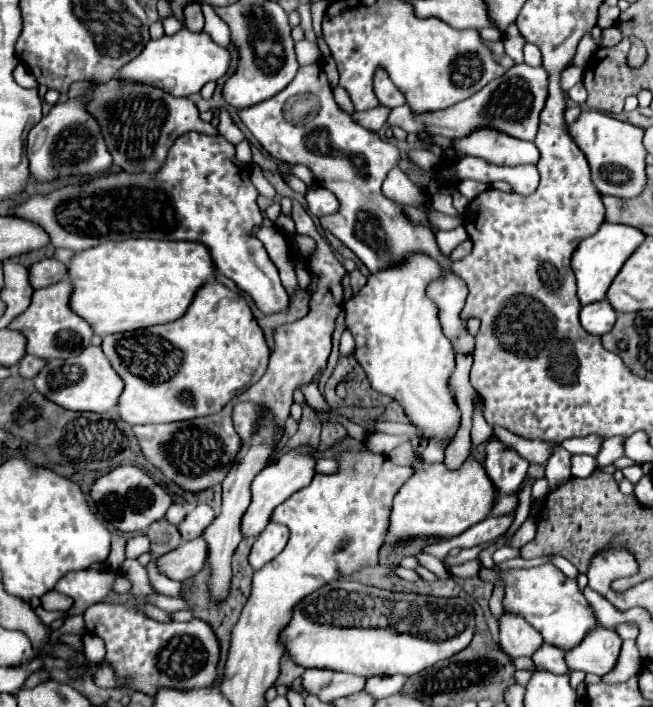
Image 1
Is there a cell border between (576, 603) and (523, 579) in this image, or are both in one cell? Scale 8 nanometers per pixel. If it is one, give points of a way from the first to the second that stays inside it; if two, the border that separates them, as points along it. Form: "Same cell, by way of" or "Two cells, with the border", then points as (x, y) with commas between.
Same cell, by way of (533, 592)

